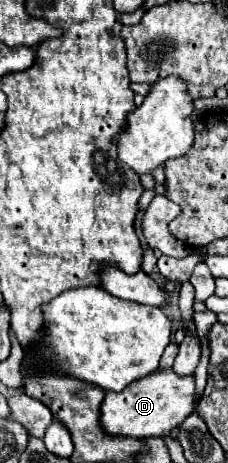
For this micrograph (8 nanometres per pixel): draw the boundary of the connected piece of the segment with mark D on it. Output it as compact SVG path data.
M162 369L154 371L152 375L146 375L144 379L138 379L136 383L130 383L120 393L106 391L100 423L104 431L110 435L136 437L136 439L164 437L170 435L174 427L178 427L188 415L196 411L196 403L198 403L198 391L194 375L180 377L172 369Z

